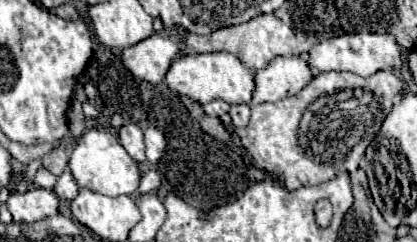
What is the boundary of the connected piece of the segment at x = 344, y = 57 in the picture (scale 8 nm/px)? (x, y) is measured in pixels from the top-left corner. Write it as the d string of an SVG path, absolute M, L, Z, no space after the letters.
M343 34L313 44L309 50L309 66L313 72L355 72L359 76L371 76L379 70L399 70L401 68L401 48L393 34Z

